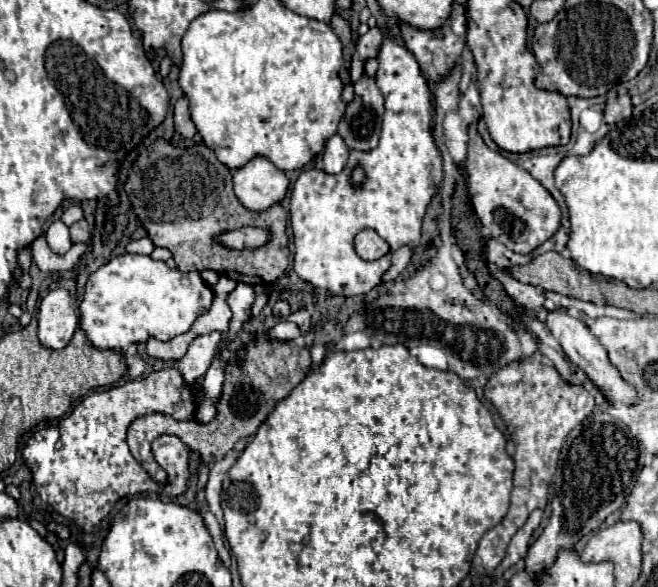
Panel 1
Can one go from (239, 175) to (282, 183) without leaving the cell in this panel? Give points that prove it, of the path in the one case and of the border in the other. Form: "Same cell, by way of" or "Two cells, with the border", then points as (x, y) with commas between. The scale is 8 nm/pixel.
Same cell, by way of (261, 175)

